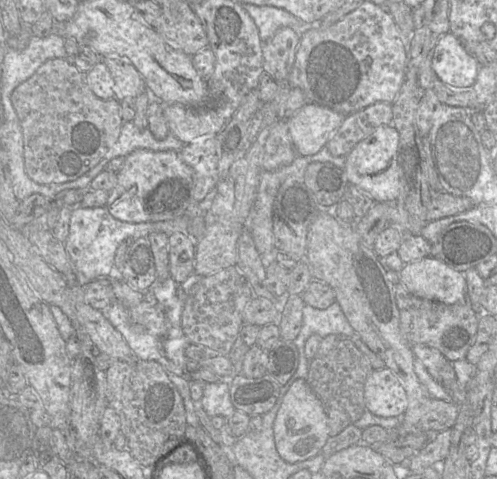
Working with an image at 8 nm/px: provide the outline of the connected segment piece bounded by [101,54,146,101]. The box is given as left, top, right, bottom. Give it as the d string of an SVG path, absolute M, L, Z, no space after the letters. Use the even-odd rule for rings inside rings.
M107 54L101 57L107 66L113 83L115 99L136 98L146 91L145 83L134 65L125 57L117 54Z

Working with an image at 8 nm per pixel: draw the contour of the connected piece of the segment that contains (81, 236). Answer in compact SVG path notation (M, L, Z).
M80 207L73 209L70 217L69 235L64 242L75 271L84 280L107 278L114 273L114 259L117 248L126 240L136 240L154 232L170 235L175 232L188 233L190 217L183 215L170 221L132 223L116 219L106 207Z

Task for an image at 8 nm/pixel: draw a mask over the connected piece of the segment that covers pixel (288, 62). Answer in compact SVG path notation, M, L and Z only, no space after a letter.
M289 27L278 29L274 35L266 42L263 42L263 69L277 82L286 82L295 61L296 51L300 43L301 35Z

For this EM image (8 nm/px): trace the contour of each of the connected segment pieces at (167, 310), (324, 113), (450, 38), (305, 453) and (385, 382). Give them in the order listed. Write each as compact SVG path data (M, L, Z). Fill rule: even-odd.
M193 273L184 282L178 283L170 276L150 288L155 299L151 301L143 299L140 304L131 309L114 301L101 311L116 330L122 334L137 359L158 362L167 373L186 376L185 349L190 342L182 328L182 312L191 289L202 278L203 276ZM178 285L184 290L186 300L179 297Z
M307 103L288 122L292 143L298 155L312 156L326 147L346 116L324 106Z
M451 32L439 38L432 53L433 74L454 88L473 87L480 66Z
M305 379L295 380L284 395L275 417L273 432L277 452L287 463L305 461L321 453L330 437L327 416L322 402Z
M388 368L373 370L370 373L364 385L364 400L366 410L379 417L401 418L408 406L404 388L396 375Z

